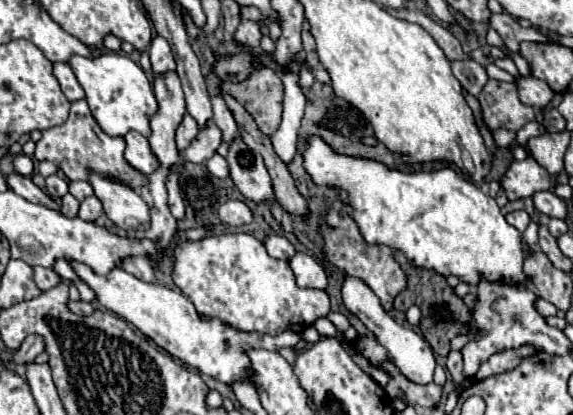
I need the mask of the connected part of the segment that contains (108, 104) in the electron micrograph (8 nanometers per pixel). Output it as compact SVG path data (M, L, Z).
M105 52L105 54L99 54L95 58L85 58L85 56L71 56L69 58L69 66L77 78L77 82L81 84L83 92L85 92L85 100L91 108L91 114L95 118L95 122L101 126L101 130L109 136L125 136L129 130L135 130L143 136L149 136L151 134L151 128L149 128L149 118L155 114L155 94L153 94L153 88L151 88L151 82L149 78L145 76L143 68L139 64L135 64L129 56L125 54L119 54L119 52Z

